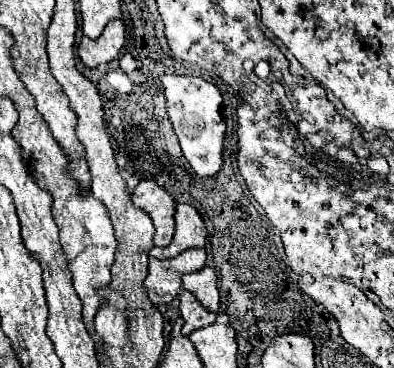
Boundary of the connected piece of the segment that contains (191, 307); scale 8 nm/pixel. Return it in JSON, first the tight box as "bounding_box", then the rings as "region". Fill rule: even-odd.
{"bounding_box":[179,291,215,337],"region":[[[183,291],[179,295],[179,311],[181,311],[181,317],[183,317],[183,329],[181,333],[187,337],[191,331],[199,329],[199,327],[207,327],[215,321],[215,315],[211,311],[207,311],[189,291]]]}

